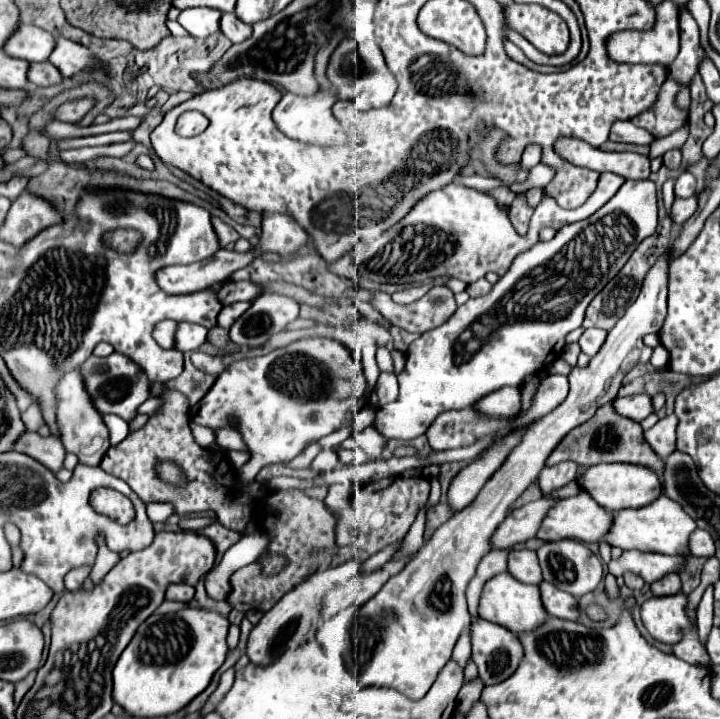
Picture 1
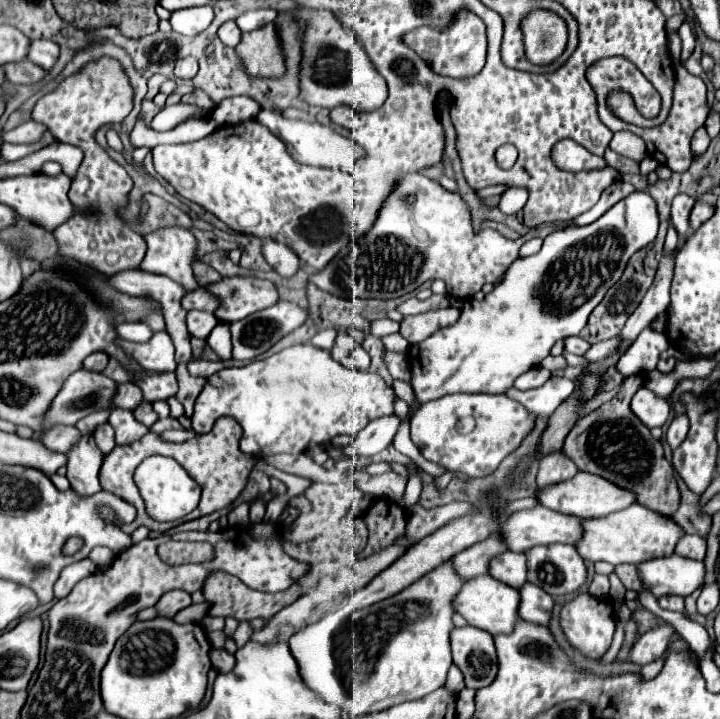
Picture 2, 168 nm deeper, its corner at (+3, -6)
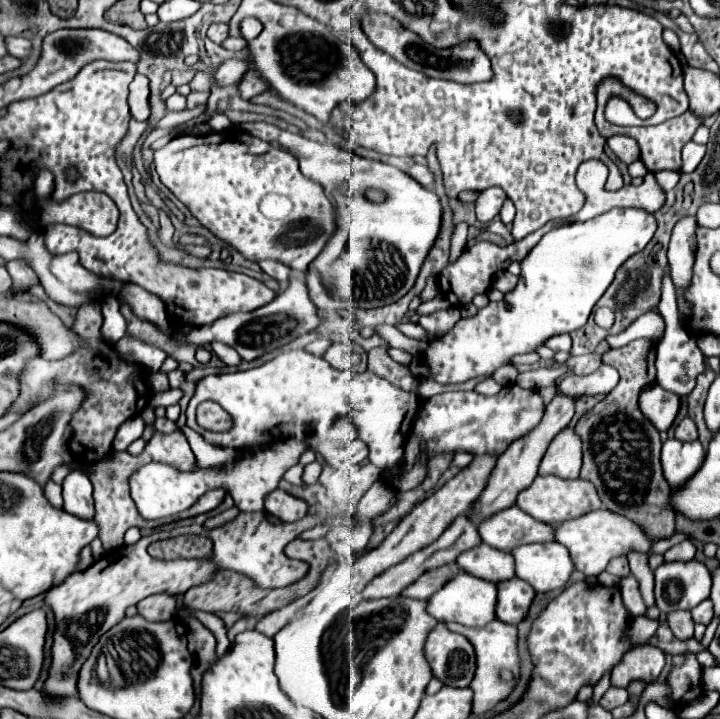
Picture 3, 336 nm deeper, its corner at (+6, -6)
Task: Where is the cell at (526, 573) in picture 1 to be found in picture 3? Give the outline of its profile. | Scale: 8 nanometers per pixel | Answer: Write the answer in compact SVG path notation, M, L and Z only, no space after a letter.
M480 544L476 548L470 548L468 552L460 554L456 562L468 574L482 578L482 580L488 580L488 582L494 582L494 584L516 576L514 556L510 552L490 548L488 544Z

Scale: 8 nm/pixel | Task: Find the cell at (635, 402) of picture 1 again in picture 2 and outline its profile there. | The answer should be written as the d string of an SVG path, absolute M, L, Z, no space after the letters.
M643 386L631 402L631 408L635 412L635 416L649 428L655 426L663 426L669 418L671 412L671 404L667 398L657 396L655 392L651 392L647 386Z

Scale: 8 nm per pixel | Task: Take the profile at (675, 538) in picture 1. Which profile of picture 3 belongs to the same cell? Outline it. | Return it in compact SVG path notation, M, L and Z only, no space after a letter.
M600 508L596 512L588 512L580 518L566 520L556 526L556 542L564 544L572 560L576 564L576 570L584 572L586 576L598 576L602 570L606 570L608 562L618 556L628 556L630 552L642 552L648 554L652 550L652 538L644 532L644 528L626 516L618 516L616 512L610 512L608 508Z

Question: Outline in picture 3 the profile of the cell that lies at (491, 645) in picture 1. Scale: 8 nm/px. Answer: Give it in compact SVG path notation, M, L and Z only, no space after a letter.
M438 624L426 640L426 656L432 664L434 676L440 678L446 686L466 688L476 674L476 652L472 642Z

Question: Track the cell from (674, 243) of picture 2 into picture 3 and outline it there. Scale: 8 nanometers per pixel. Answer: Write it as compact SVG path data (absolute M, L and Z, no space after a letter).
M666 268L664 276L662 276L662 298L658 304L658 312L662 314L662 318L666 322L666 334L664 334L664 340L656 348L658 350L658 354L656 354L656 370L658 370L656 382L668 392L674 392L678 396L688 396L696 384L696 376L700 372L704 372L704 354L696 346L696 340L692 340L692 336L688 336L688 332L684 332L684 326L680 324L676 290L674 290L674 284L670 278L670 268Z

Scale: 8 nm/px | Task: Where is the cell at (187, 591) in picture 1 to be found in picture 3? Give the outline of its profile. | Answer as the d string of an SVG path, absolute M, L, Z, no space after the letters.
M154 594L142 600L138 606L138 614L144 616L150 622L162 622L162 620L172 620L176 618L176 598L170 594Z

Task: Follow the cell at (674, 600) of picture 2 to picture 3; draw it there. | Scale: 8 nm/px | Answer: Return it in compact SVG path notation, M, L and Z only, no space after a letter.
M688 610L668 612L668 624L676 638L686 640L686 638L692 638L692 634L694 634L694 622L692 622L692 616Z

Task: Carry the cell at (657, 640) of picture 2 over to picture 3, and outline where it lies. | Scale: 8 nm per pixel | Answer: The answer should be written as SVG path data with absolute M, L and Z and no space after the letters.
M636 644L612 670L612 686L626 688L630 680L654 682L664 668L664 652L652 644Z

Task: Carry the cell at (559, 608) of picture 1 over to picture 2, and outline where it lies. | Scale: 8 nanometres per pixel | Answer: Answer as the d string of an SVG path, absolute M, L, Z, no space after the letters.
M525 582L523 588L519 588L519 616L525 622L533 624L549 624L551 618L551 608L553 608L553 598L543 592L543 588Z

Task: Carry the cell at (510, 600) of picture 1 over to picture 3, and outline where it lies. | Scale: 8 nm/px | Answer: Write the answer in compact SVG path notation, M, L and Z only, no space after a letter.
M462 572L460 576L454 576L440 592L436 592L436 596L428 600L428 612L438 622L458 622L470 628L482 628L492 620L496 620L496 600L498 600L496 584L470 576L468 572Z

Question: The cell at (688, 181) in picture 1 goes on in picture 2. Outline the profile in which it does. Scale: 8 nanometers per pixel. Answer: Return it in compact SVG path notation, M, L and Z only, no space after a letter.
M677 194L675 200L673 200L671 224L681 238L685 238L689 234L689 214L691 214L693 204L695 204L695 200L687 194Z

